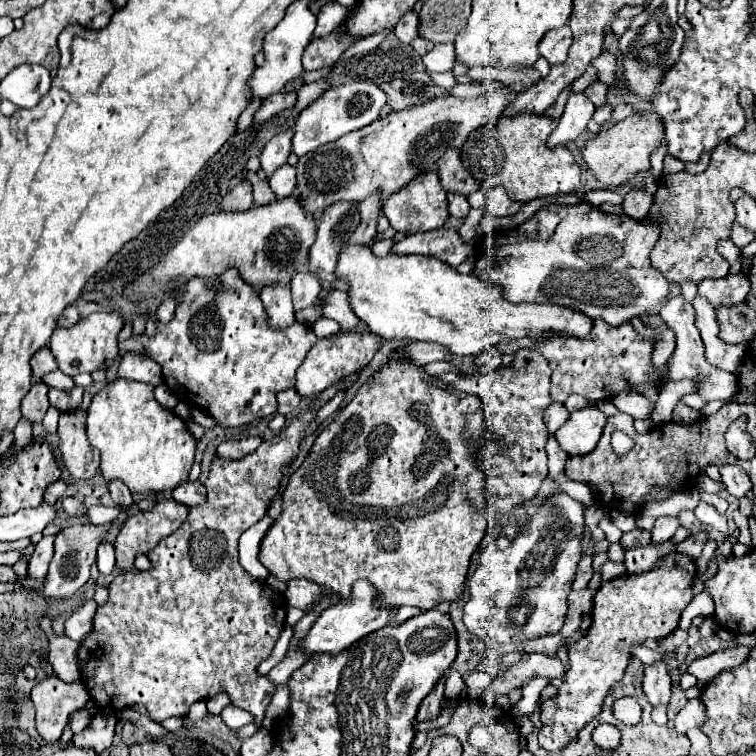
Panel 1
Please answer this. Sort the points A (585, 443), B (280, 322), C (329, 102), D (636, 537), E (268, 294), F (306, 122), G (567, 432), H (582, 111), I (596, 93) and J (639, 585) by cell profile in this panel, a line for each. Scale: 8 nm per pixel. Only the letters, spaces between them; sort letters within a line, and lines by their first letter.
A G
B E
C F
D
H
I
J

